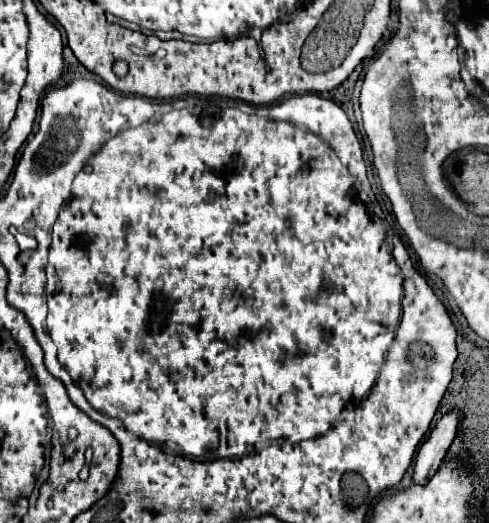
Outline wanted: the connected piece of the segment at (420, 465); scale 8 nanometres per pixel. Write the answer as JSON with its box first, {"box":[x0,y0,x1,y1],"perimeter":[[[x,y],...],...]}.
{"box":[412,413,458,485],"perimeter":[[[448,413],[440,419],[436,429],[430,433],[426,443],[418,451],[418,457],[414,463],[414,475],[412,475],[414,485],[426,485],[428,479],[436,473],[442,459],[446,457],[446,451],[456,435],[456,429],[458,429],[456,413]]]}

